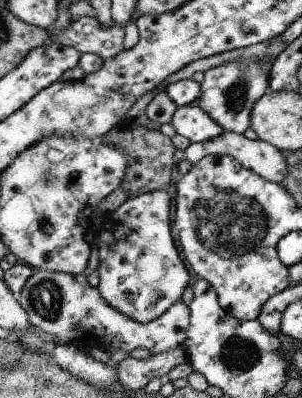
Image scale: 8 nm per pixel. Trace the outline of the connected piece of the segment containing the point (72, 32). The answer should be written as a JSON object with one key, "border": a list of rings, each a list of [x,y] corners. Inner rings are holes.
{"border":[[[81,16],[71,21],[66,29],[56,35],[47,31],[52,43],[71,46],[77,52],[93,52],[102,60],[113,58],[123,49],[123,29],[118,26],[103,26],[95,17]]]}

